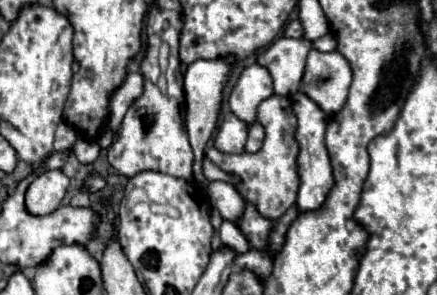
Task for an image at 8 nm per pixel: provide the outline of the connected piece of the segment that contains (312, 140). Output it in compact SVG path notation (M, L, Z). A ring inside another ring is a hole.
M296 92L292 96L294 102L294 114L298 118L298 128L296 128L296 142L298 142L298 174L300 174L300 190L298 190L298 210L316 210L324 204L334 178L332 178L332 166L330 166L330 158L324 146L324 132L326 132L326 122L328 122L328 114L324 114L324 110L312 100L308 98L304 92Z

